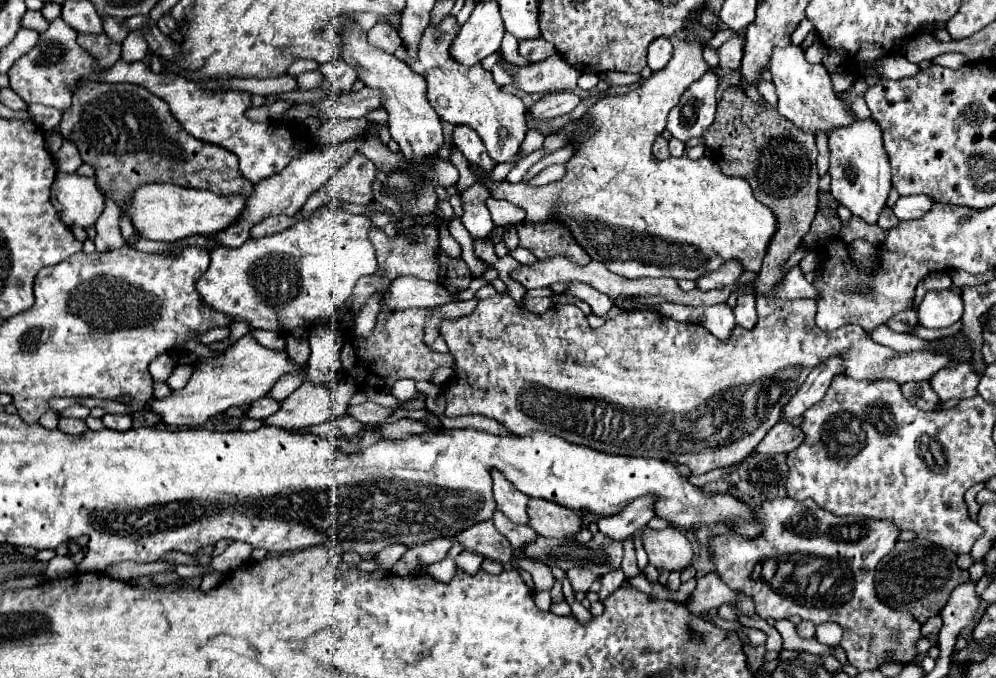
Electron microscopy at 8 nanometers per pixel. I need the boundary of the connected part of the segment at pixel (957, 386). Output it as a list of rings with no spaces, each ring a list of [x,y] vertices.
[[[952,364],[952,368],[942,368],[936,372],[936,376],[930,380],[930,386],[940,396],[940,400],[964,400],[978,394],[978,380],[980,374],[970,364]]]

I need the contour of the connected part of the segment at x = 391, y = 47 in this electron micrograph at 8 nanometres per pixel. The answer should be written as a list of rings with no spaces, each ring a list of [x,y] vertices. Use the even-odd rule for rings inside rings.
[[[378,22],[370,32],[368,32],[368,42],[388,54],[394,54],[396,48],[400,46],[400,36],[396,28],[392,28],[386,22]]]

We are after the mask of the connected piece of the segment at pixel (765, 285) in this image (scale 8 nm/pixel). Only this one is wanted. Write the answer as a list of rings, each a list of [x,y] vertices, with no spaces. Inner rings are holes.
[[[728,88],[718,102],[716,118],[708,126],[708,132],[704,132],[702,140],[712,150],[712,160],[720,170],[726,176],[748,180],[756,200],[766,204],[778,218],[778,232],[770,242],[768,256],[764,258],[756,280],[756,294],[768,296],[774,284],[784,278],[784,264],[808,234],[810,222],[818,210],[818,150],[814,136],[778,116],[770,106],[756,104],[740,88]]]

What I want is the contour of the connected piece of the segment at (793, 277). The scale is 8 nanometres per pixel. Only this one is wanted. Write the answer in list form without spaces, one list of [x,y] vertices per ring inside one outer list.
[[[794,264],[794,268],[786,274],[784,282],[776,286],[774,296],[782,298],[782,300],[794,300],[794,298],[812,298],[812,300],[816,300],[818,290],[814,288],[814,284],[806,282],[804,272],[800,270],[800,266]]]

